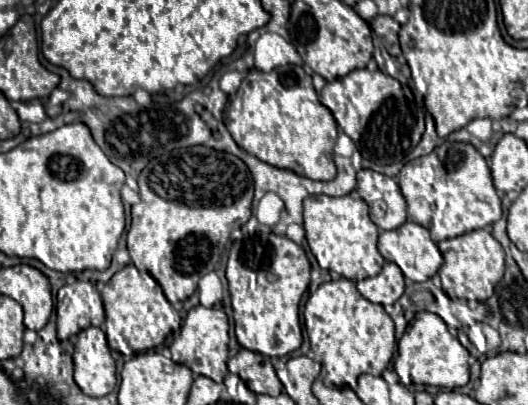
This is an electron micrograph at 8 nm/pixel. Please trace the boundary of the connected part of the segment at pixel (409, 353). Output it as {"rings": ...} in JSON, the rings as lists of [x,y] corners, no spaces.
{"rings":[[[421,311],[415,315],[413,323],[407,327],[405,335],[399,341],[397,359],[393,363],[399,381],[409,387],[411,383],[421,385],[437,385],[443,389],[463,387],[469,381],[469,351],[453,337],[445,325],[445,321],[429,311]]]}

